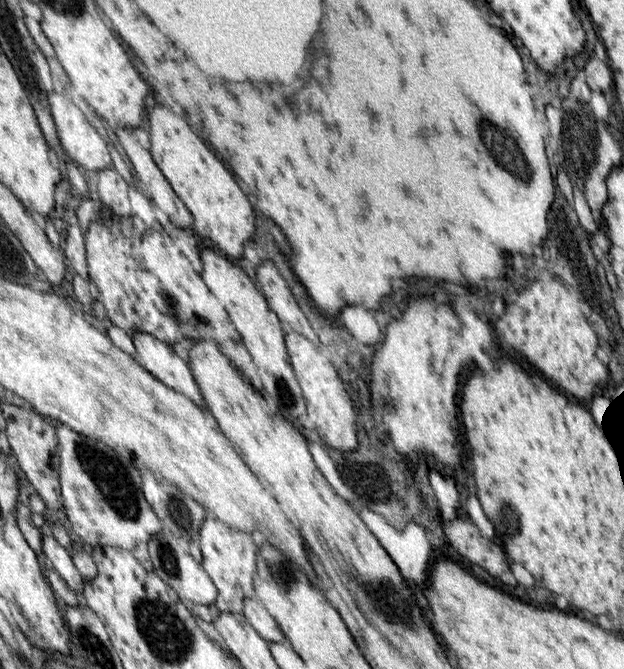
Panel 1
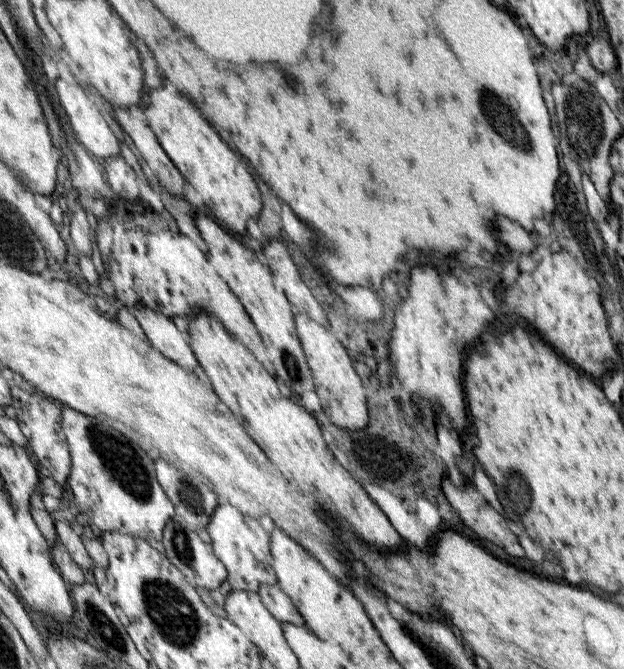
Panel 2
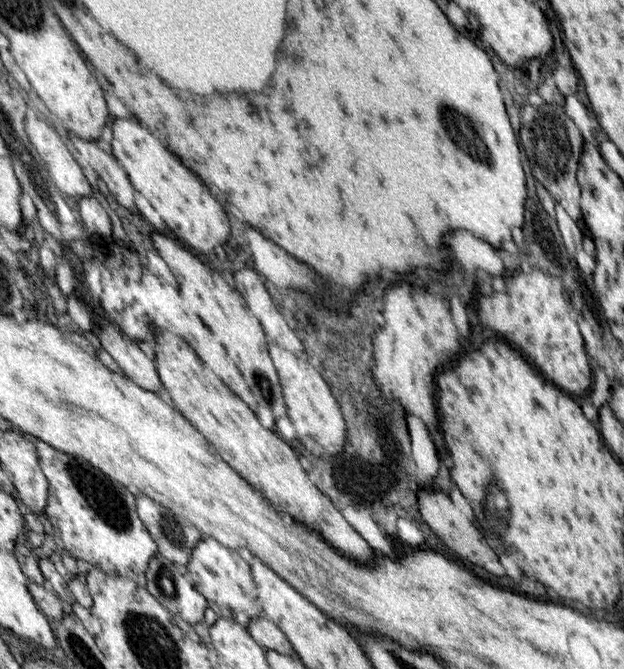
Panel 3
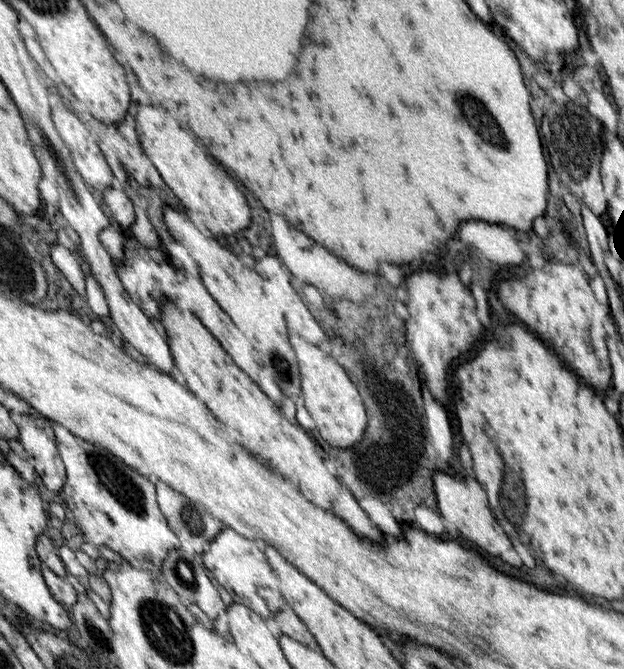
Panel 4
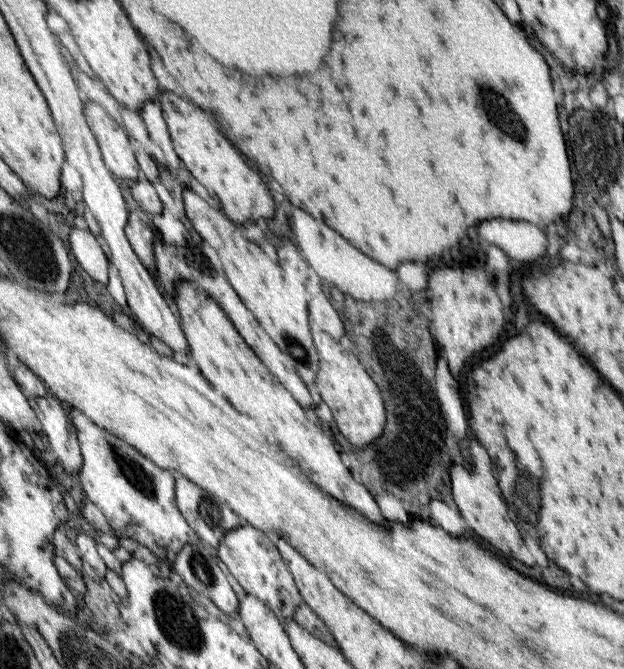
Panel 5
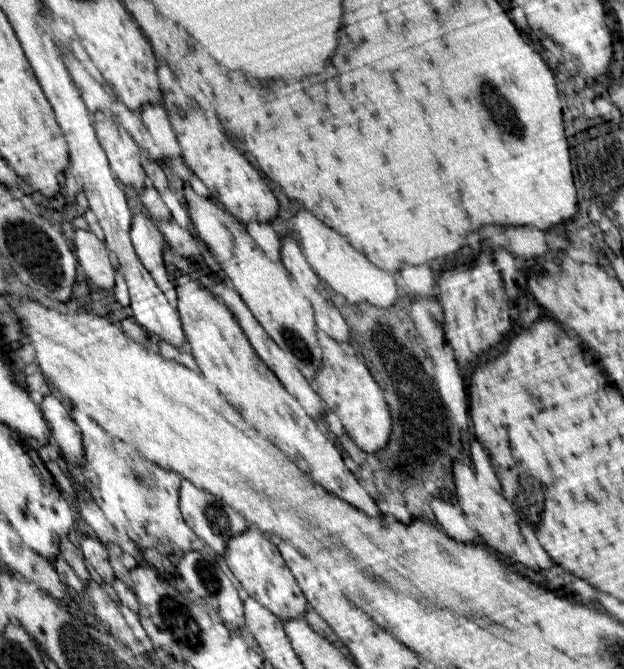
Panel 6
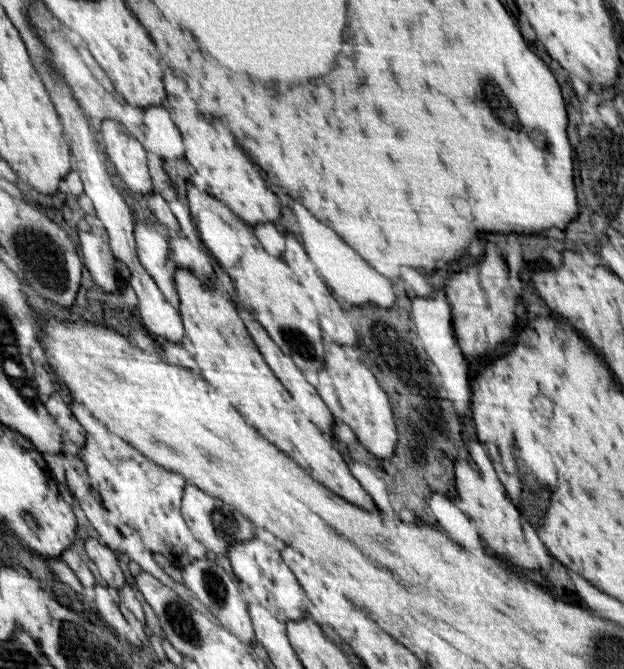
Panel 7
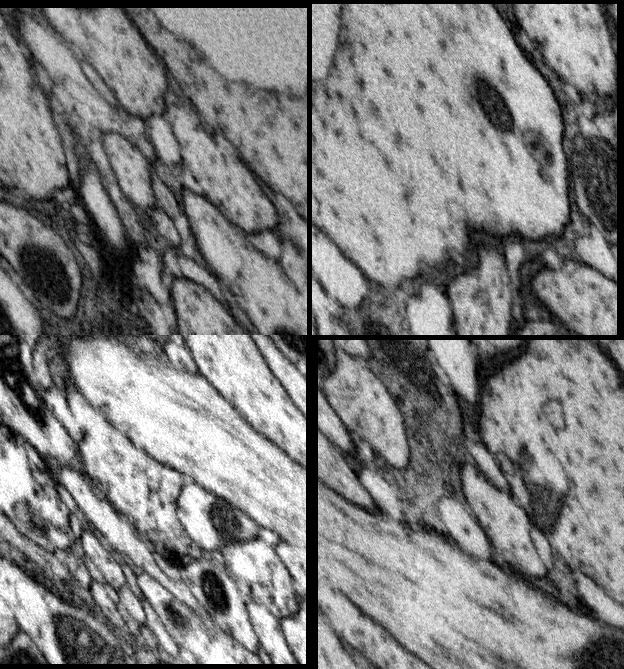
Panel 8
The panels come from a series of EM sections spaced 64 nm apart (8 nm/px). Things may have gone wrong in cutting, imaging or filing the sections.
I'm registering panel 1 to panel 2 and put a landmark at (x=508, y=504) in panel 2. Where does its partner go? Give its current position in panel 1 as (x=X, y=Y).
(x=502, y=532)

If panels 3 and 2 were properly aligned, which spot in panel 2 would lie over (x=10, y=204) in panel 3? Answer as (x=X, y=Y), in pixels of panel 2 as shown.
(x=47, y=170)

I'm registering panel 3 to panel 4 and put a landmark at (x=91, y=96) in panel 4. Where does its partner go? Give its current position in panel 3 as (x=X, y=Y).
(x=73, y=113)

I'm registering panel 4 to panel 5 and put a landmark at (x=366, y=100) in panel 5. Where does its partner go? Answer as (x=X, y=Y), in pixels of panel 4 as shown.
(x=344, y=108)

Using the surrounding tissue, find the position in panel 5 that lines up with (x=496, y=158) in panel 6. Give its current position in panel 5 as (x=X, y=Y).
(x=496, y=158)

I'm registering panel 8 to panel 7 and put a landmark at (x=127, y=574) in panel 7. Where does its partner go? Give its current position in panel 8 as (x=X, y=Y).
(x=120, y=568)

